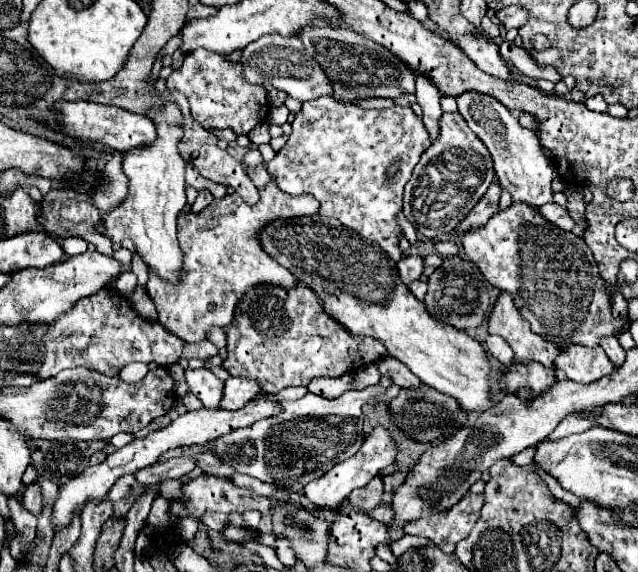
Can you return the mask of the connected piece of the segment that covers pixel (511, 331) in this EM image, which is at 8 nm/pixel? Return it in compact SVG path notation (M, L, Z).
M499 293L495 307L489 313L489 333L503 337L519 361L537 361L547 369L555 369L553 361L559 355L559 349L531 331L509 293Z

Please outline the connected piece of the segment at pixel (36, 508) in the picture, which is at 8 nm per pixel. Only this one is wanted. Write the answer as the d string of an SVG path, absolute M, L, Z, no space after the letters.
M37 481L31 483L31 485L27 485L23 489L23 493L21 493L21 505L31 515L35 515L35 517L41 515L41 511L43 511L43 495L41 495L41 487L39 487Z

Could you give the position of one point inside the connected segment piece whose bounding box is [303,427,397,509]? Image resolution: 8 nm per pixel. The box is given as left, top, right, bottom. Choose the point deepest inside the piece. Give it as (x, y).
(378, 451)

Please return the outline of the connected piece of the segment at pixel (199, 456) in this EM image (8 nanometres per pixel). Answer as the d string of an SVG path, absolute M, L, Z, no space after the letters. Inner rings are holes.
M193 445L193 447L181 447L181 449L173 449L169 453L163 455L165 457L195 457L197 465L203 469L203 473L211 473L211 475L223 475L223 477L231 477L235 473L235 469L229 463L223 463L219 457L215 457L211 451L205 449L205 445Z

